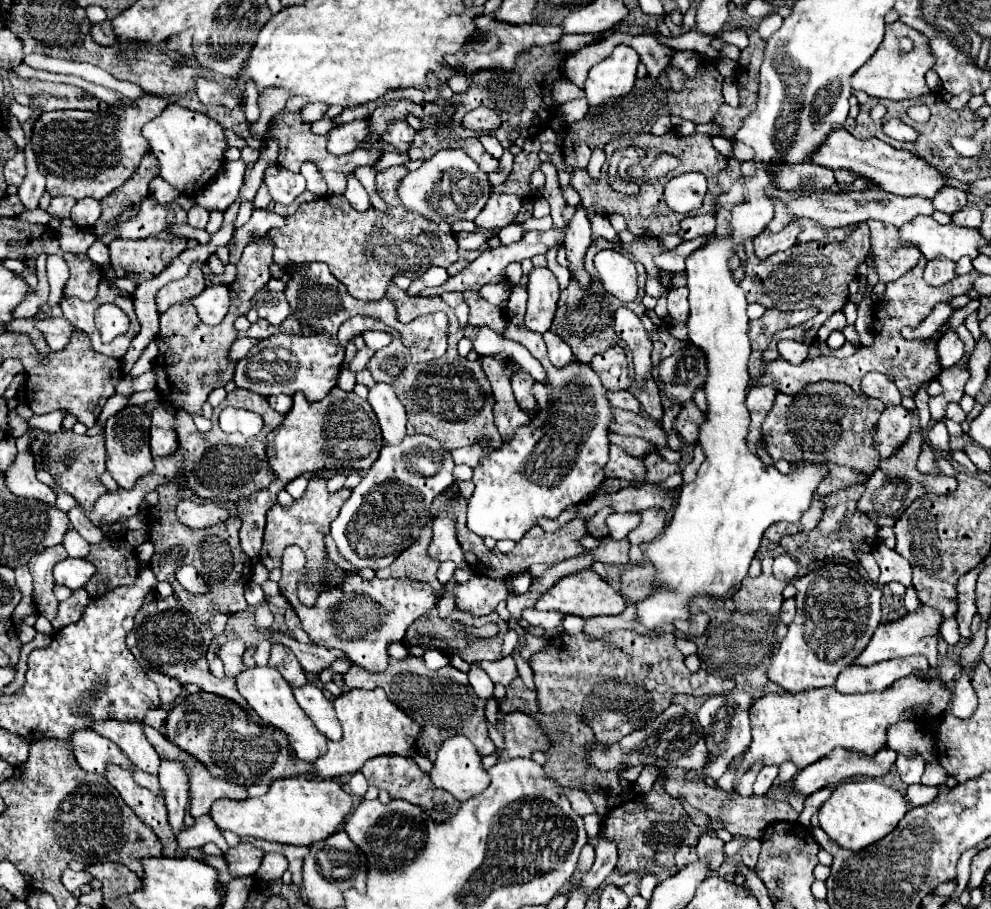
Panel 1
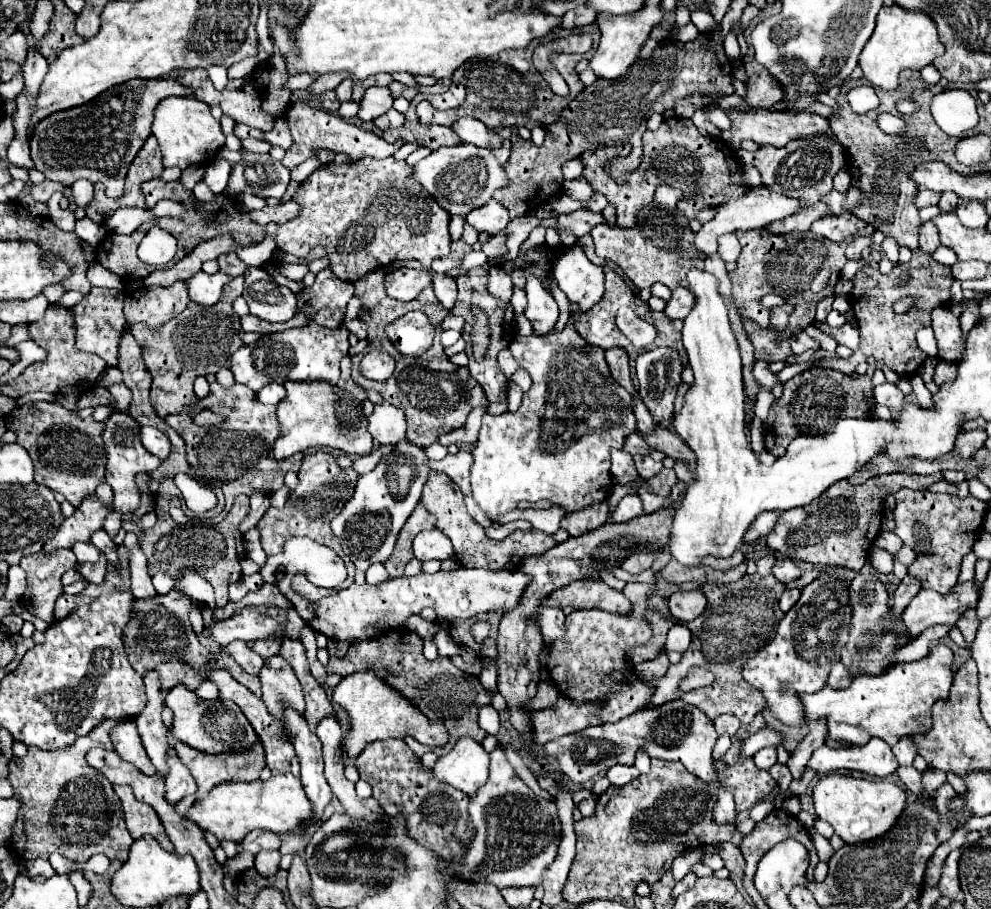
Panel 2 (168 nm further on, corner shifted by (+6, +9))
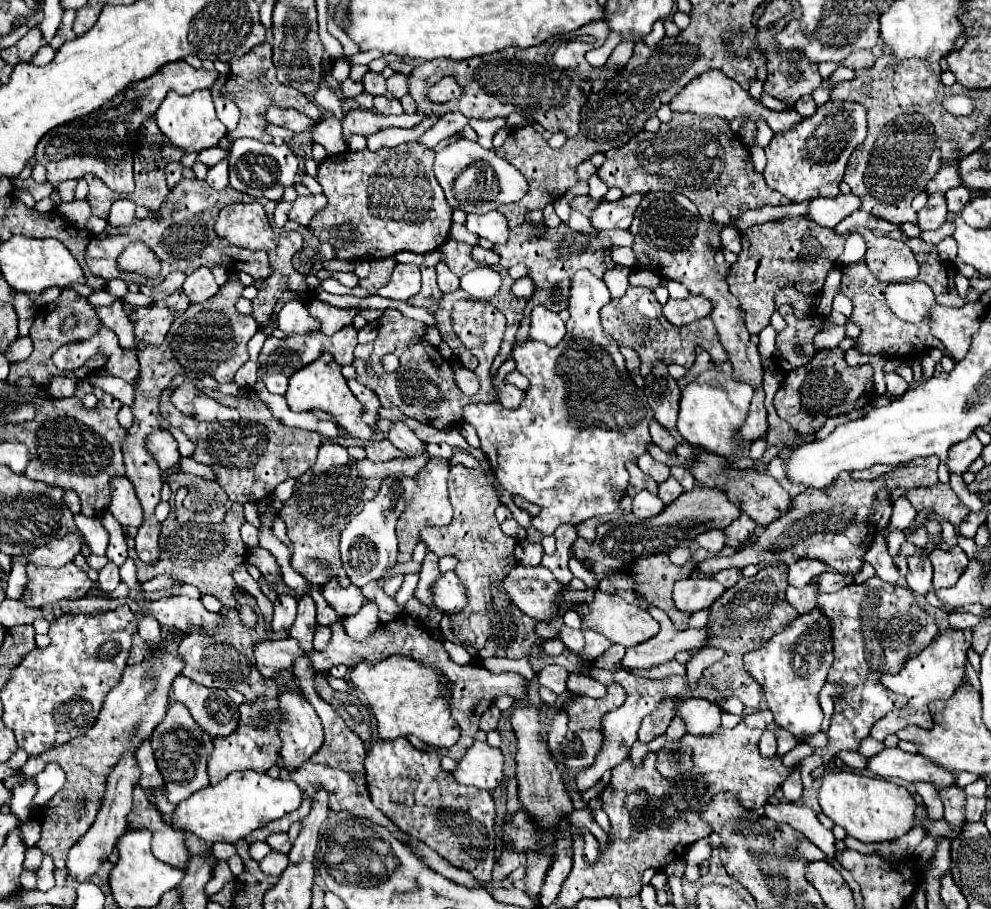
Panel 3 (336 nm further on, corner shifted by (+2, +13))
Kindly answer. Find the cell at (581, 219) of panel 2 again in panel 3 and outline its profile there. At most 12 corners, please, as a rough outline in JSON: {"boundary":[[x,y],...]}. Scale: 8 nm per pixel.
{"boundary":[[642,193],[600,203],[592,227],[628,229]]}

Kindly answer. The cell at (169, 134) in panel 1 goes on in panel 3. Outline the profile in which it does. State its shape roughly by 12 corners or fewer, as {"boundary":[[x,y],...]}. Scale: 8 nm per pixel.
{"boundary":[[208,89],[170,91],[156,111],[160,131],[186,153],[226,135]]}

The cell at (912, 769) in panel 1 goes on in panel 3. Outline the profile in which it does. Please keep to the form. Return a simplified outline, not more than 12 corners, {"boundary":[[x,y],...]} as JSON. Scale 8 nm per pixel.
{"boundary":[[916,783],[916,793],[928,807],[928,817],[940,821],[944,813],[938,791]]}

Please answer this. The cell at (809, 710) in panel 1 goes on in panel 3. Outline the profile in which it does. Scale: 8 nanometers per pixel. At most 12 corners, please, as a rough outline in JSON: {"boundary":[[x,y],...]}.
{"boundary":[[970,629],[938,633],[882,683],[910,701],[874,723],[884,741],[932,729],[930,701],[964,683]]}

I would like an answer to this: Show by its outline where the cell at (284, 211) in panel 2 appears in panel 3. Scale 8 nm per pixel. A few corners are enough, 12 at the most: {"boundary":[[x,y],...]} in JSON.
{"boundary":[[326,195],[298,197],[290,219],[308,227],[326,207]]}

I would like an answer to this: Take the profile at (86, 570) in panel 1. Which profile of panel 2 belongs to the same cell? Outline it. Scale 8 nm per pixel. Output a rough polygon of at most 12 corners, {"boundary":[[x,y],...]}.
{"boundary":[[106,557],[98,563],[78,563],[76,571],[88,583],[102,583]]}

